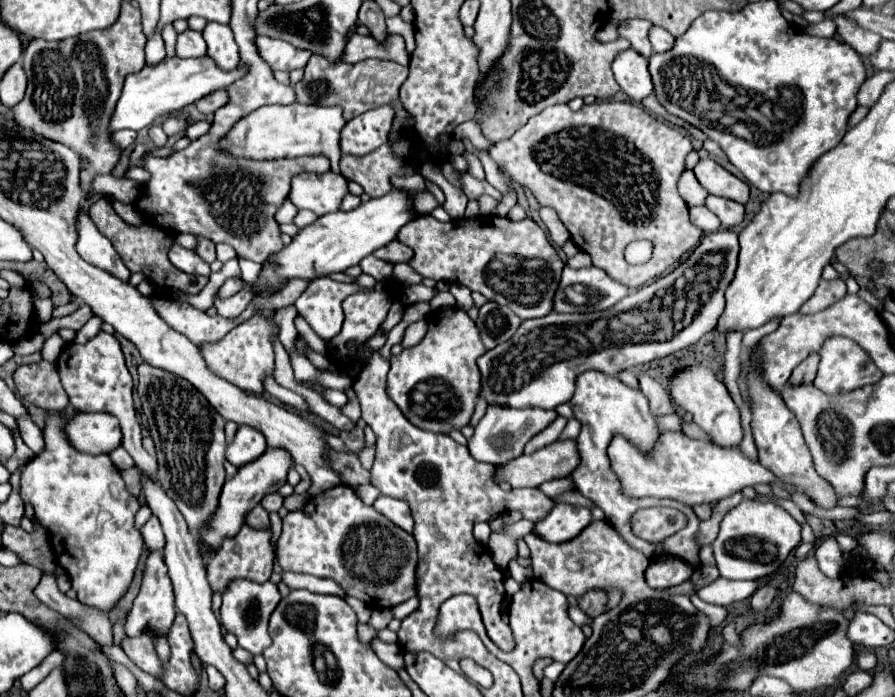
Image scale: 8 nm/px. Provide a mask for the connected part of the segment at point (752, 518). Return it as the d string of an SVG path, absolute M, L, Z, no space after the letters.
M742 500L736 508L732 508L724 516L720 524L720 534L714 540L712 548L722 578L756 580L776 572L798 544L800 544L800 524L784 508L780 508L774 502Z

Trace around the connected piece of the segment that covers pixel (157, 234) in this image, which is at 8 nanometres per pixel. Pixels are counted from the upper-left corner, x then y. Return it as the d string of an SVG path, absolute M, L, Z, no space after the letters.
M104 198L96 200L90 210L88 210L90 218L94 220L94 224L98 226L98 230L112 242L112 246L116 248L116 252L120 254L120 258L124 260L126 268L130 272L142 272L146 276L146 280L150 280L150 284L154 284L156 288L168 288L168 290L182 290L182 292L188 292L188 294L198 294L208 278L206 276L192 276L192 274L186 274L186 272L180 272L176 266L172 266L172 262L168 260L168 250L172 248L174 240L170 234L166 234L164 230L156 228L156 226L150 226L150 224L144 224L140 228L136 226L130 226L126 224L114 210L112 210L112 204Z

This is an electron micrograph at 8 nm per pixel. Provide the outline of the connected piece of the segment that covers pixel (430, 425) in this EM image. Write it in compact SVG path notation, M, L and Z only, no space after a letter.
M448 308L440 312L432 312L428 316L428 332L424 340L414 346L402 350L400 356L392 356L392 368L388 372L388 382L386 382L386 394L390 400L402 410L402 414L418 428L438 432L438 434L450 434L452 430L460 430L468 426L476 400L480 396L480 370L476 366L476 360L486 352L480 332L472 318L460 310L460 308Z

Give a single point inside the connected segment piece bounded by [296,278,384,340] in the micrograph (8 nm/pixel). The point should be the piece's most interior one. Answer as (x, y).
(320, 306)

